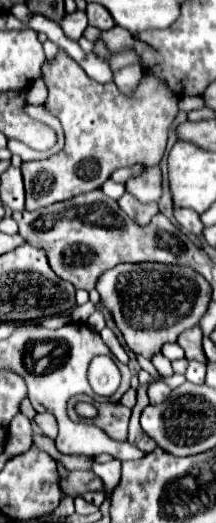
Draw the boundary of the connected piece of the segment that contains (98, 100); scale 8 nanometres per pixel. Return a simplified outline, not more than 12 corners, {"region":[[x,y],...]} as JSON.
{"region":[[64,50],[44,106],[66,146],[22,164],[26,210],[156,166],[178,98],[142,74],[122,96]]}

